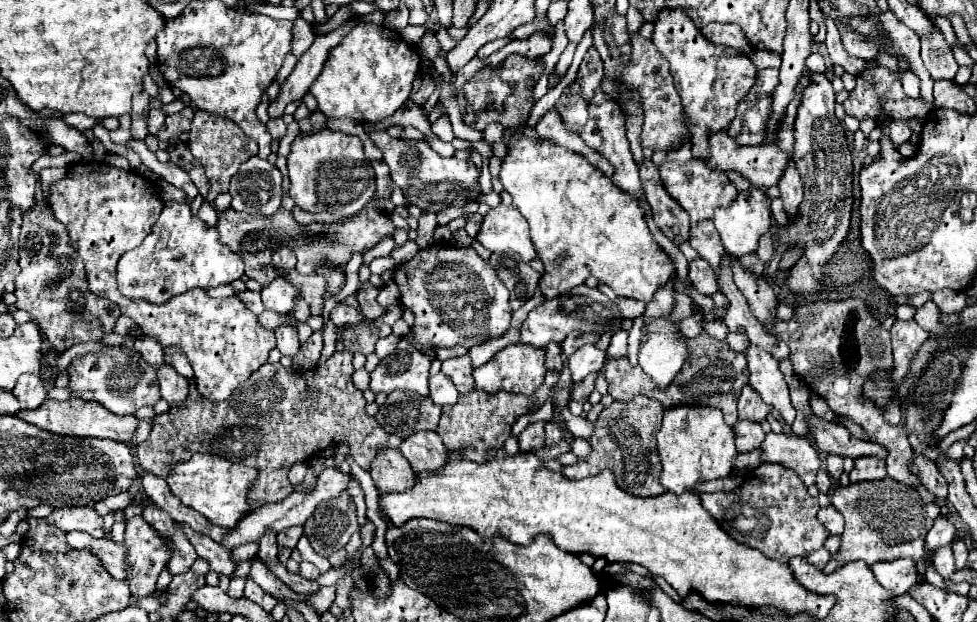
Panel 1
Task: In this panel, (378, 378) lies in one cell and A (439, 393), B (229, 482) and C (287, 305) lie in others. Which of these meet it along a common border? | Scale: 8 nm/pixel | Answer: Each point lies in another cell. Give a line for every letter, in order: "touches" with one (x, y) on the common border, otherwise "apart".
A: touches (428, 386)
B: apart
C: apart

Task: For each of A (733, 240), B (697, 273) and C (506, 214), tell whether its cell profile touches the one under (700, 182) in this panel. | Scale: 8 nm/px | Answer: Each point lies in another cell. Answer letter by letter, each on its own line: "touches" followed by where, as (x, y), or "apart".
A: touches (715, 226)
B: touches (708, 263)
C: apart

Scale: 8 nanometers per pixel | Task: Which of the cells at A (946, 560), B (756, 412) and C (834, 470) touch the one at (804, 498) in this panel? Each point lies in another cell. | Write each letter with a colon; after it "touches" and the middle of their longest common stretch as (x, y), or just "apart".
A: apart
B: apart
C: apart

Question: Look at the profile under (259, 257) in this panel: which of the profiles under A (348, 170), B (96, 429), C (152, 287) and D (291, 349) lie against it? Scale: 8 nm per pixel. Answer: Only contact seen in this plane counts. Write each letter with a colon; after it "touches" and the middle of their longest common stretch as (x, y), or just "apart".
A: touches (373, 192)
B: apart
C: touches (227, 245)
D: apart

